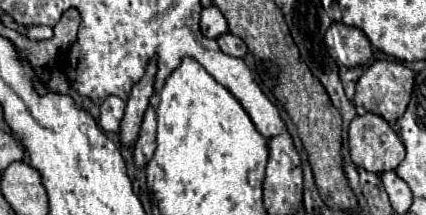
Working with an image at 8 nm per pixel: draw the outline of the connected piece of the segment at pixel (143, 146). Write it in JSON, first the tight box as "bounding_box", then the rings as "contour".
{"bounding_box":[134,106,156,168],"contour":[[[148,106],[144,120],[142,120],[142,128],[140,128],[140,136],[134,144],[134,162],[138,168],[144,168],[148,164],[148,160],[152,158],[152,152],[156,150],[156,112],[152,106]]]}

